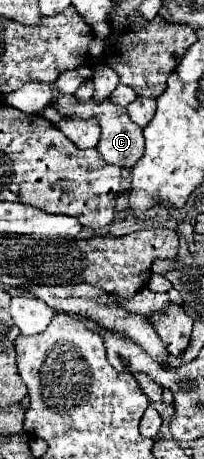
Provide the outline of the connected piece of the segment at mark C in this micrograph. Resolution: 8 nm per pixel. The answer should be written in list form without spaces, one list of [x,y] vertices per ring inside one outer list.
[[[53,94],[51,104],[59,110],[59,114],[63,114],[65,118],[73,118],[73,120],[97,120],[101,126],[101,138],[97,144],[99,154],[103,156],[103,160],[107,164],[115,164],[121,168],[131,168],[135,166],[135,162],[141,158],[143,154],[143,128],[137,126],[135,122],[131,122],[127,108],[113,104],[109,98],[105,98],[103,102],[95,102],[93,98],[89,100],[79,100],[75,98],[75,94]]]

